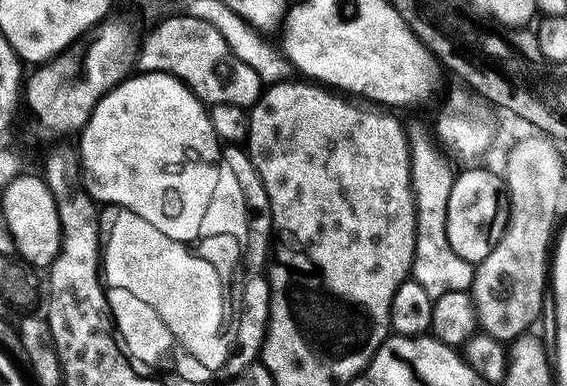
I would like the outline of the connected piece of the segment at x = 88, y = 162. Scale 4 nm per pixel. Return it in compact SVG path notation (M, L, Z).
M141 73L129 76L127 81L122 81L109 91L104 98L94 107L88 122L84 124L82 132L79 134L80 140L80 161L78 169L82 174L82 184L84 189L92 197L93 201L112 205L111 207L123 207L129 209L136 215L142 215L142 219L147 219L155 229L162 231L162 235L170 235L170 239L178 241L193 241L200 236L201 230L205 228L210 199L214 195L214 187L220 178L220 166L222 161L222 142L216 136L214 127L210 127L210 115L204 102L199 101L195 95L189 91L188 86L165 73Z

